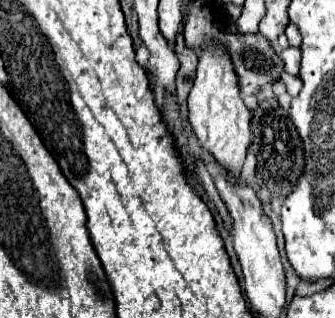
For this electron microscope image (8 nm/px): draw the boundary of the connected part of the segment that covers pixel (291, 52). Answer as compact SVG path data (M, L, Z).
M286 48L280 52L280 58L284 60L284 68L288 74L298 76L300 70L300 48Z

